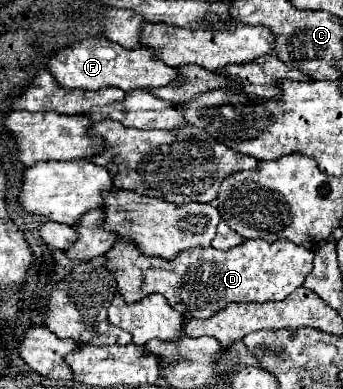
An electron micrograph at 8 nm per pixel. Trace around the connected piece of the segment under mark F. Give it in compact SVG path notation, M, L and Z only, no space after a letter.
M85 38L67 46L51 56L47 62L47 70L53 74L55 82L65 90L101 90L107 86L121 88L125 92L135 88L159 88L167 86L173 78L177 78L177 70L169 68L159 58L153 58L149 48L125 50L123 46L109 42L107 38Z

